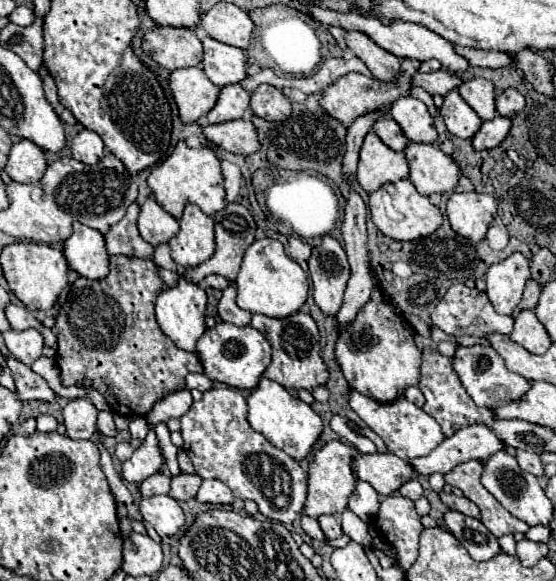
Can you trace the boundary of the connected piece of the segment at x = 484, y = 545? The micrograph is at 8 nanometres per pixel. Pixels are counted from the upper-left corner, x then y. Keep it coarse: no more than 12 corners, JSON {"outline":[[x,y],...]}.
{"outline":[[445,512],[449,532],[473,560],[501,552],[497,538],[481,520]]}

